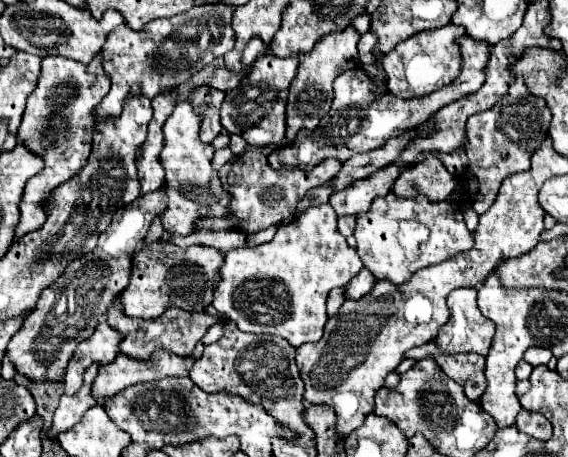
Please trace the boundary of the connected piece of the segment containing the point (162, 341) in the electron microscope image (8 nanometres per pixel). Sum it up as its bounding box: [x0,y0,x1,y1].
[107,297,221,361]

